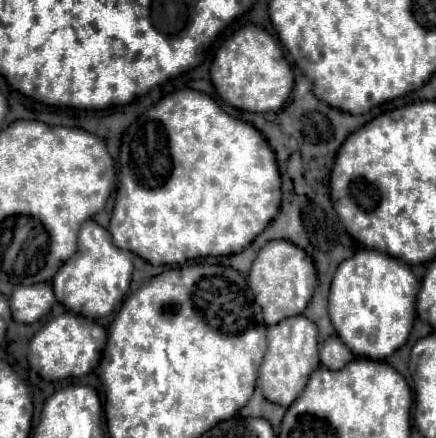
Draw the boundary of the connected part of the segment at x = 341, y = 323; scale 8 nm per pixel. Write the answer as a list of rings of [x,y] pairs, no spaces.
[[[362,248],[352,258],[344,260],[330,284],[330,320],[336,334],[356,356],[384,360],[396,352],[408,338],[414,322],[414,304],[418,280],[410,266],[388,254]]]

